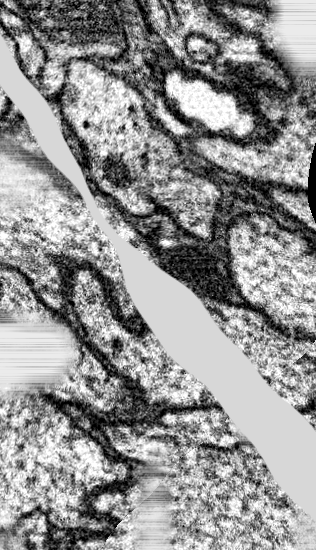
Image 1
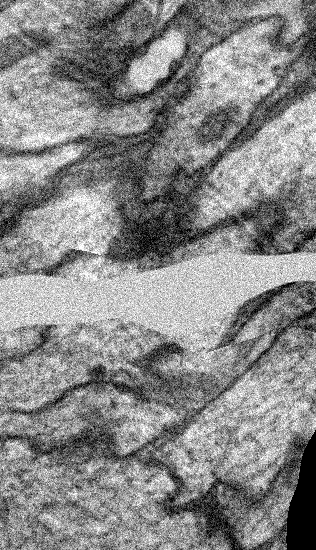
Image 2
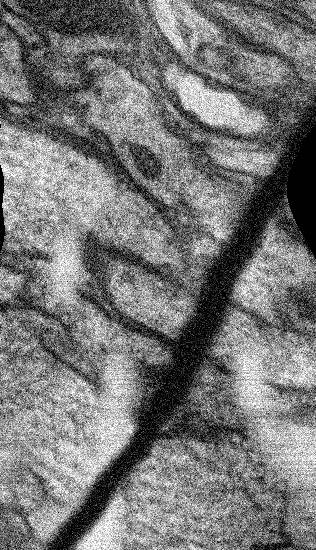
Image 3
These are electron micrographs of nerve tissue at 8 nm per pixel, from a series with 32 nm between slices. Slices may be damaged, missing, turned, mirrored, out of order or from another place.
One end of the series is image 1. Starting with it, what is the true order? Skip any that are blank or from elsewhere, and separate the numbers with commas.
1, 3, 2

